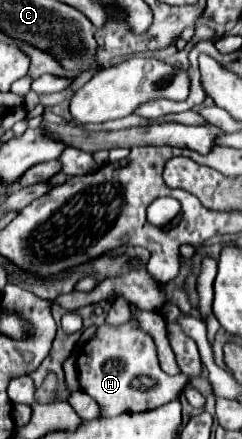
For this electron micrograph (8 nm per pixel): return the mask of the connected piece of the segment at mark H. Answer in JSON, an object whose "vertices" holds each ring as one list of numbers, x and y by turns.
{"vertices":[[133,320,121,328,109,324,97,328,95,336,81,346,77,358,77,380,79,390,89,394,99,404,101,418,159,408,171,400,177,400,187,382,183,374,169,376,159,368,153,340,149,334,141,332]]}

